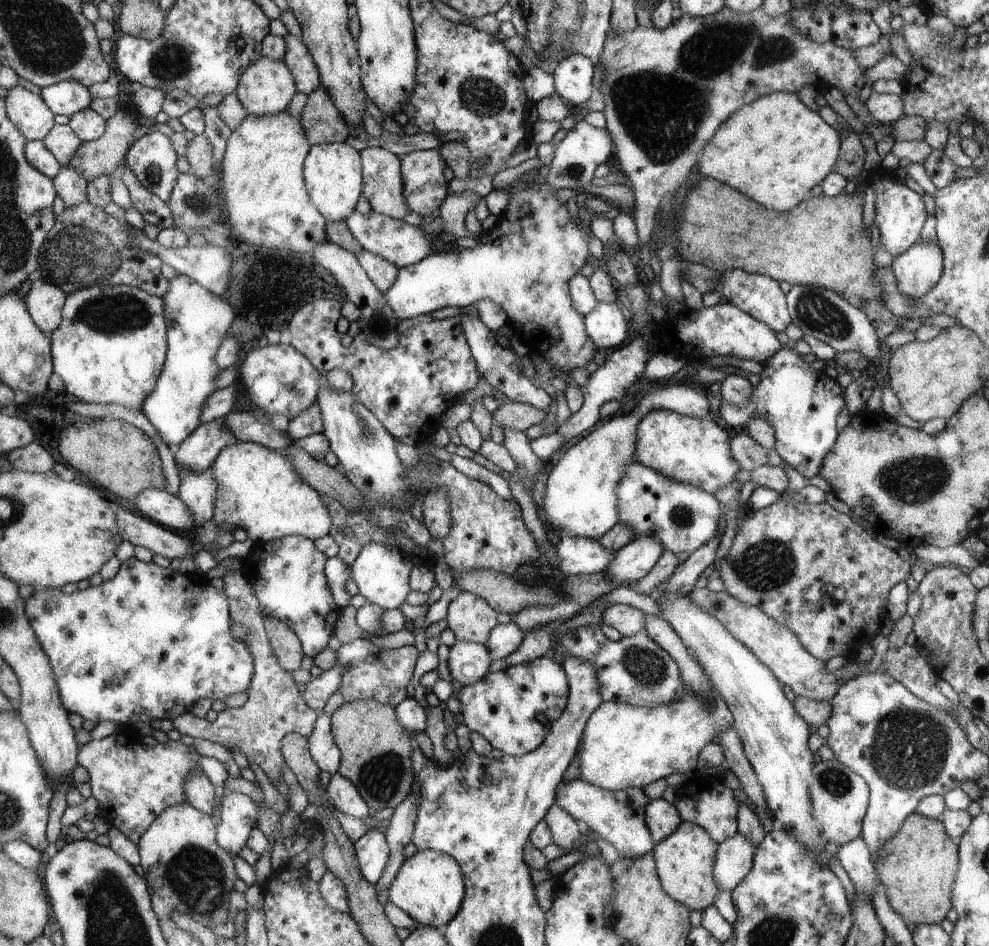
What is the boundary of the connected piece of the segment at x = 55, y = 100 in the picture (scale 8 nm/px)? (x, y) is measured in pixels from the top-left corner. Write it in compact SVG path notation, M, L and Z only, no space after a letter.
M60 81L44 87L41 97L55 115L64 114L68 118L87 109L95 99L83 84L76 81Z

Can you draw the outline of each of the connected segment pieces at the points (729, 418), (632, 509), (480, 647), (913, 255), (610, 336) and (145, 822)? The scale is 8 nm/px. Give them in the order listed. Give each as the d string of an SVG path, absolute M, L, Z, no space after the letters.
M784 349L771 356L767 364L758 368L761 381L752 391L751 399L744 406L722 402L720 419L729 427L742 426L754 417L766 417L775 428L775 451L780 458L802 476L811 478L822 470L824 460L835 446L838 436L838 414L844 406L842 388L830 380L822 370L812 370L793 349Z
M635 458L627 466L620 481L618 495L619 520L634 529L633 539L654 535L662 541L665 550L674 554L688 552L692 555L700 547L710 543L718 532L722 508L714 496L706 494L706 490L698 486L672 480L650 467L645 467Z
M456 640L449 648L450 674L463 686L482 680L490 668L490 662L492 656L486 645Z
M920 241L915 247L897 256L891 265L898 282L897 289L914 298L924 296L941 277L943 271L943 252L936 241Z
M599 302L591 313L584 315L584 320L587 335L595 341L600 351L616 350L628 336L628 324L618 302Z
M126 730L103 739L92 739L87 744L80 745L79 748L79 763L88 770L92 796L99 804L96 815L105 820L110 827L118 828L134 844L137 844L143 832L146 832L167 808L188 803L187 778L198 770L202 772L198 765L200 757L202 756L192 745L186 745L181 740L163 743L134 730Z

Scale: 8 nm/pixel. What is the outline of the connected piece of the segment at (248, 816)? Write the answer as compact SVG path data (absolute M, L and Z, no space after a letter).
M224 793L220 801L219 844L232 856L240 856L253 828L258 828L261 807L242 793Z

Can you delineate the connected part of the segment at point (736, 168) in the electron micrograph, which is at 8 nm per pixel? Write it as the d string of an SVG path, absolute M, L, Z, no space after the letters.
M773 92L739 108L718 128L703 148L696 170L740 188L759 205L787 213L800 203L806 190L831 174L841 140L840 132L806 107L796 93Z

